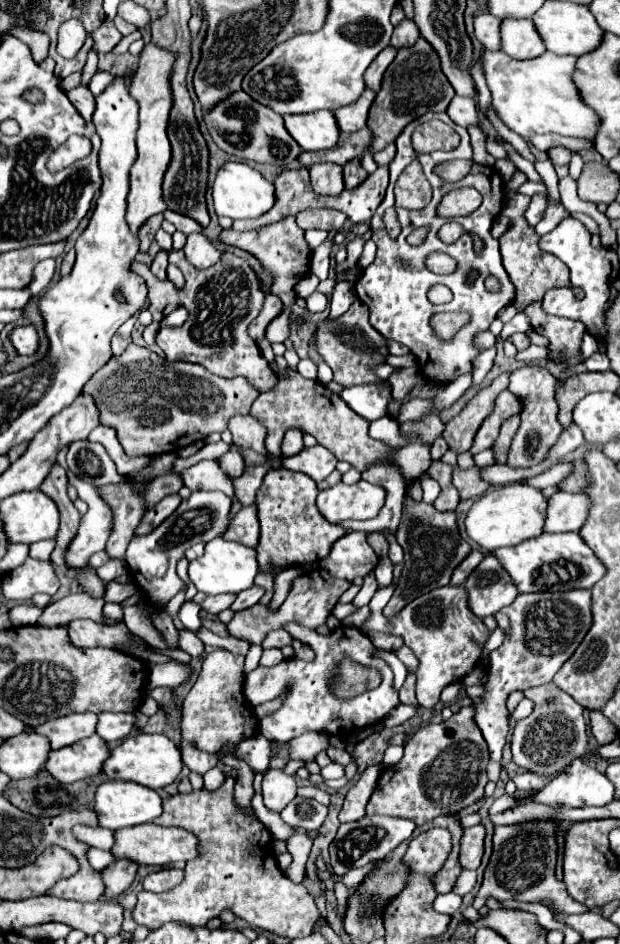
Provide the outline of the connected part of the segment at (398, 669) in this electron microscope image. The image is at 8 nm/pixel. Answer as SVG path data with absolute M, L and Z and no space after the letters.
M377 650L379 652L379 656L389 664L389 668L393 670L393 674L395 674L395 688L399 690L401 686L403 686L403 682L405 682L405 664L395 656L395 652L389 652L389 650Z

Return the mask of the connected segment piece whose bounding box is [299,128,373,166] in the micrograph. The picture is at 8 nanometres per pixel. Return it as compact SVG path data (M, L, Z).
M363 128L361 132L353 132L353 134L341 134L341 140L335 148L329 150L321 150L321 152L303 152L299 162L305 166L311 164L319 164L319 162L335 162L335 164L347 164L349 160L361 156L363 152L369 150L369 144L373 140L373 134L369 132L369 128Z

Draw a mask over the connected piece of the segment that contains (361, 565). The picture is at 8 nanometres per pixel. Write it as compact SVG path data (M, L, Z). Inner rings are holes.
M347 532L337 540L325 560L321 560L321 568L333 572L337 578L345 578L353 582L357 576L367 576L379 558L367 542L365 532Z

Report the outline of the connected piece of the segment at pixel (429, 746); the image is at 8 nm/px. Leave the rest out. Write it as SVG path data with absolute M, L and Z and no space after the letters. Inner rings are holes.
M463 706L457 714L453 714L449 720L441 722L441 724L429 724L419 728L413 738L405 744L405 756L401 758L401 762L397 762L391 768L385 768L377 788L373 792L373 796L367 802L367 816L373 814L383 814L383 816L401 816L407 820L413 820L417 826L431 822L435 816L439 814L449 814L449 812L459 812L461 808L467 808L471 804L477 802L477 798L481 798L483 788L487 784L487 764L489 764L489 752L487 752L487 744L485 738L481 736L481 730L477 728L475 720L473 720L473 706ZM445 752L445 770L423 770L425 766L433 764L439 754Z

